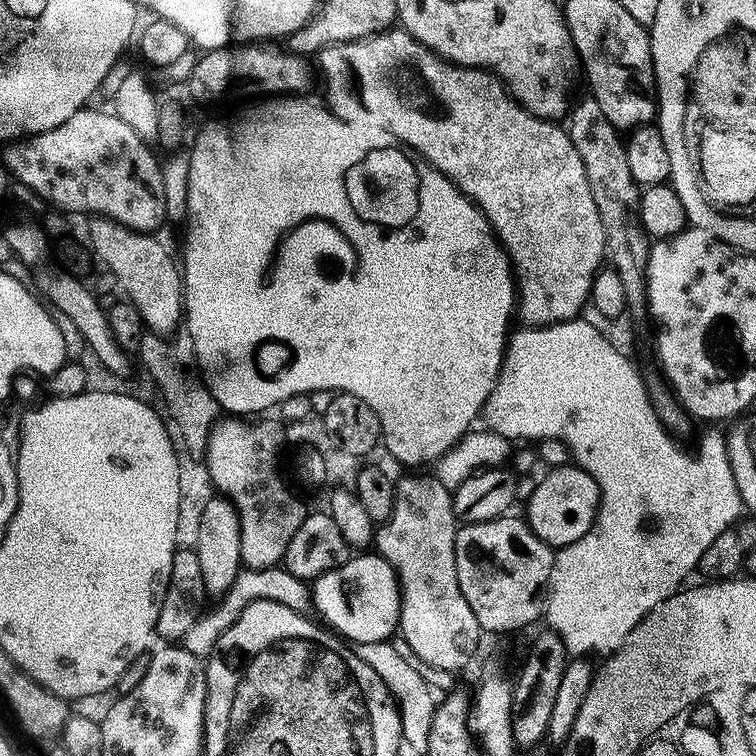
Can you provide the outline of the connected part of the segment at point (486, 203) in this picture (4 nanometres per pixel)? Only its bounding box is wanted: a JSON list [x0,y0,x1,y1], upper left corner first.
[318,30,608,328]

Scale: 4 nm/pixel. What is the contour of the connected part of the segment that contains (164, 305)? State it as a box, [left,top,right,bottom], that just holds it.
[91,218,184,337]

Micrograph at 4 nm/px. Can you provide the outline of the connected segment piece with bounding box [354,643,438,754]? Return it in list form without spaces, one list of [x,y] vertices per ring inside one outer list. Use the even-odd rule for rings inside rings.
[[[391,643],[358,644],[355,645],[354,650],[358,654],[358,658],[362,658],[362,662],[366,662],[372,667],[374,674],[378,674],[378,678],[382,678],[382,682],[386,682],[386,686],[392,692],[392,697],[396,699],[396,705],[400,707],[400,717],[402,718],[403,743],[407,747],[409,744],[414,751],[424,754],[427,753],[430,746],[430,736],[438,707],[438,699],[436,700],[436,697],[438,696],[426,682],[424,672],[403,651],[400,653],[398,649],[392,647]]]

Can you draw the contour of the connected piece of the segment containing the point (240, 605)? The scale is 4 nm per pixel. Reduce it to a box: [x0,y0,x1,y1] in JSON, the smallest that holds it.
[182,566,313,658]

